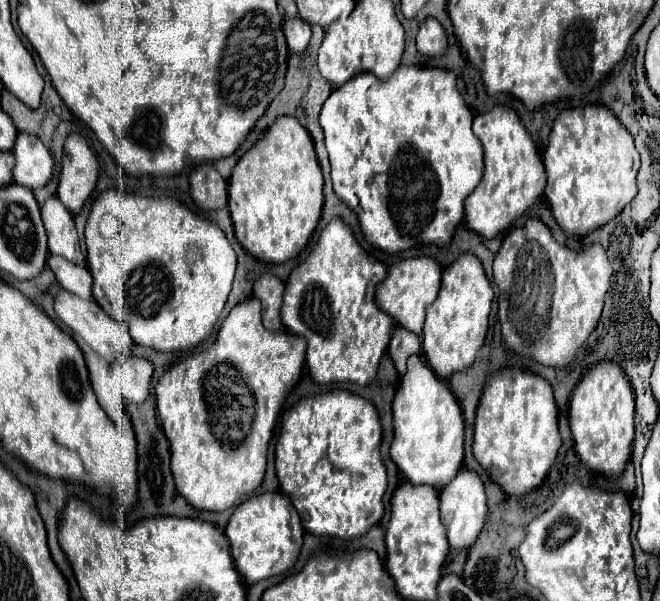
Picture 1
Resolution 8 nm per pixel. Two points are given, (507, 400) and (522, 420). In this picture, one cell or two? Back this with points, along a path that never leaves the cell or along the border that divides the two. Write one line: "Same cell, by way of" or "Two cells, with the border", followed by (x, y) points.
Same cell, by way of (509, 414)

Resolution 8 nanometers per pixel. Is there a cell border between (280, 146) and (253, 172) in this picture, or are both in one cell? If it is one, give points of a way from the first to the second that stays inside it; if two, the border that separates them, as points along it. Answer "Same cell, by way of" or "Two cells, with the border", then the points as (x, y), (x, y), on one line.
Same cell, by way of (283, 151)

